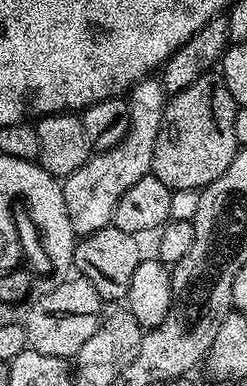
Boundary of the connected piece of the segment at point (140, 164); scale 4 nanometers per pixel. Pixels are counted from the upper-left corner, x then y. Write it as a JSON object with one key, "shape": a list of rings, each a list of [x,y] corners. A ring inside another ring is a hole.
{"shape":[[[156,77],[141,78],[140,82],[132,84],[126,98],[130,109],[130,129],[126,133],[126,137],[122,137],[122,141],[108,151],[97,151],[89,154],[88,160],[73,175],[67,176],[63,180],[66,213],[70,213],[70,225],[77,237],[89,235],[98,229],[109,226],[118,201],[122,201],[122,193],[126,193],[126,189],[130,189],[130,185],[142,181],[142,177],[146,177],[151,172],[154,161],[154,141],[158,141],[158,129],[162,129],[162,117],[166,102],[163,82]]]}

